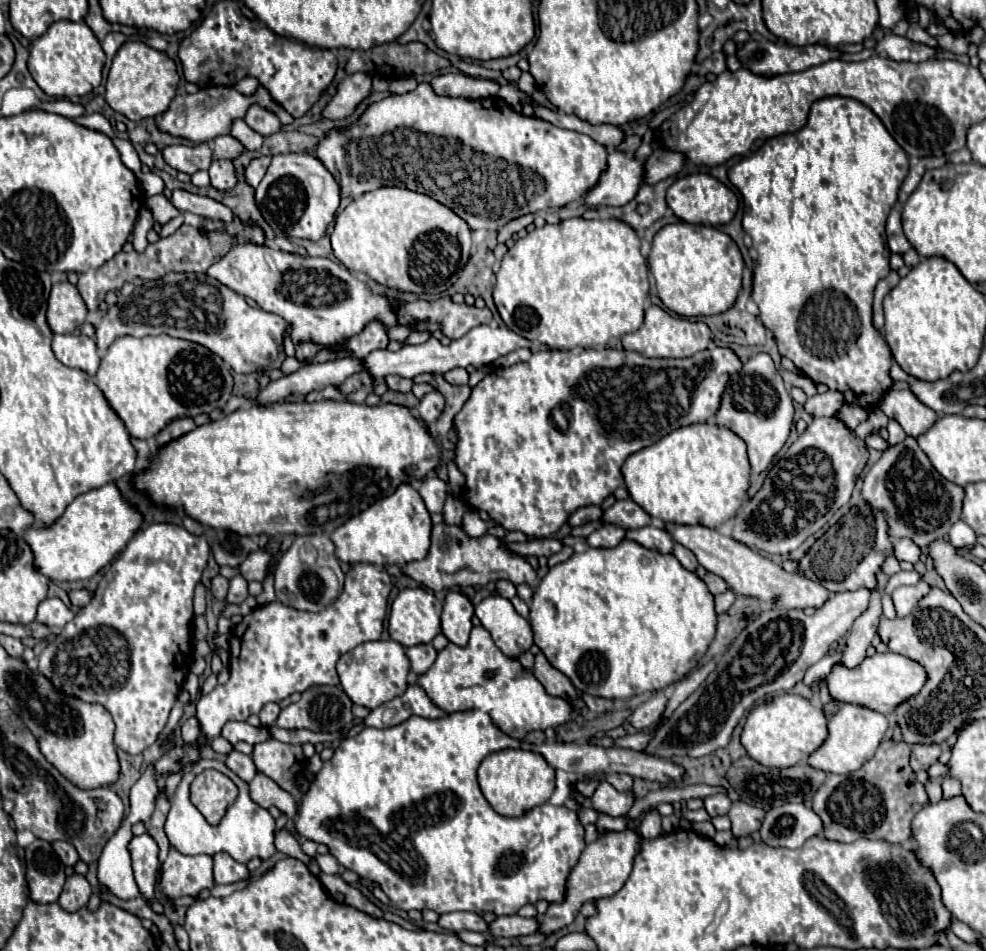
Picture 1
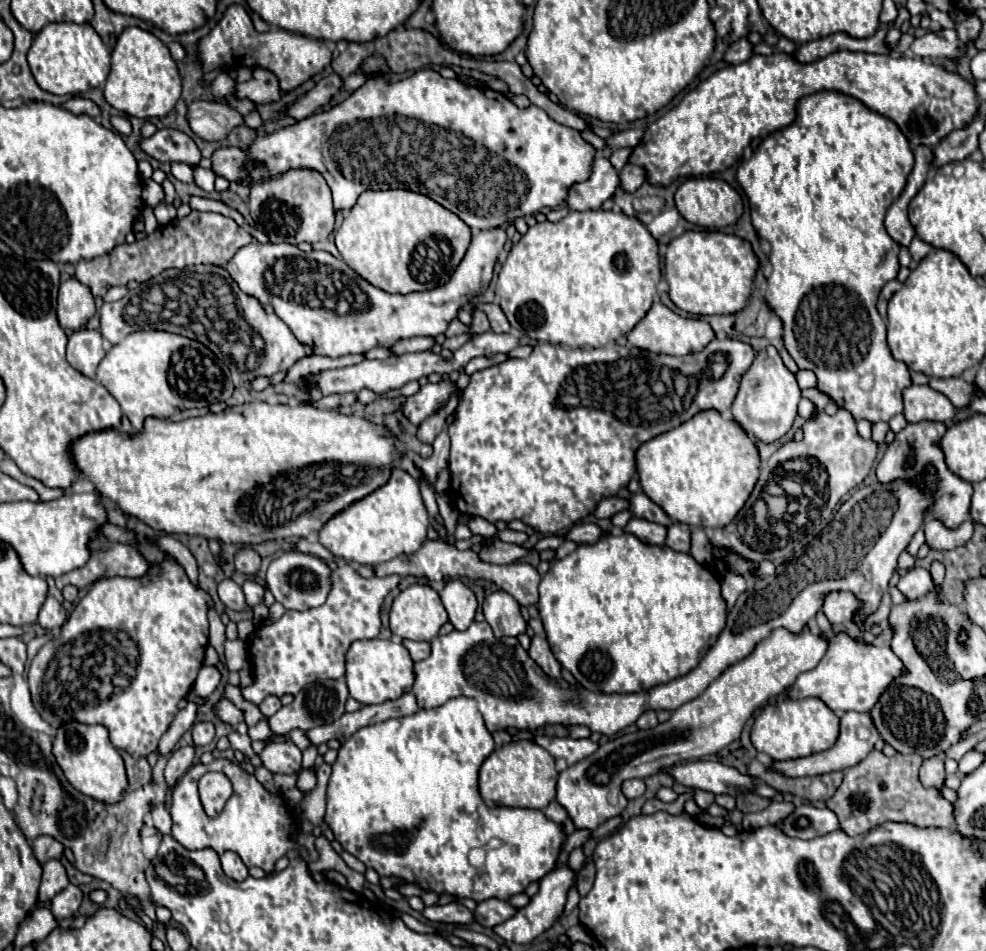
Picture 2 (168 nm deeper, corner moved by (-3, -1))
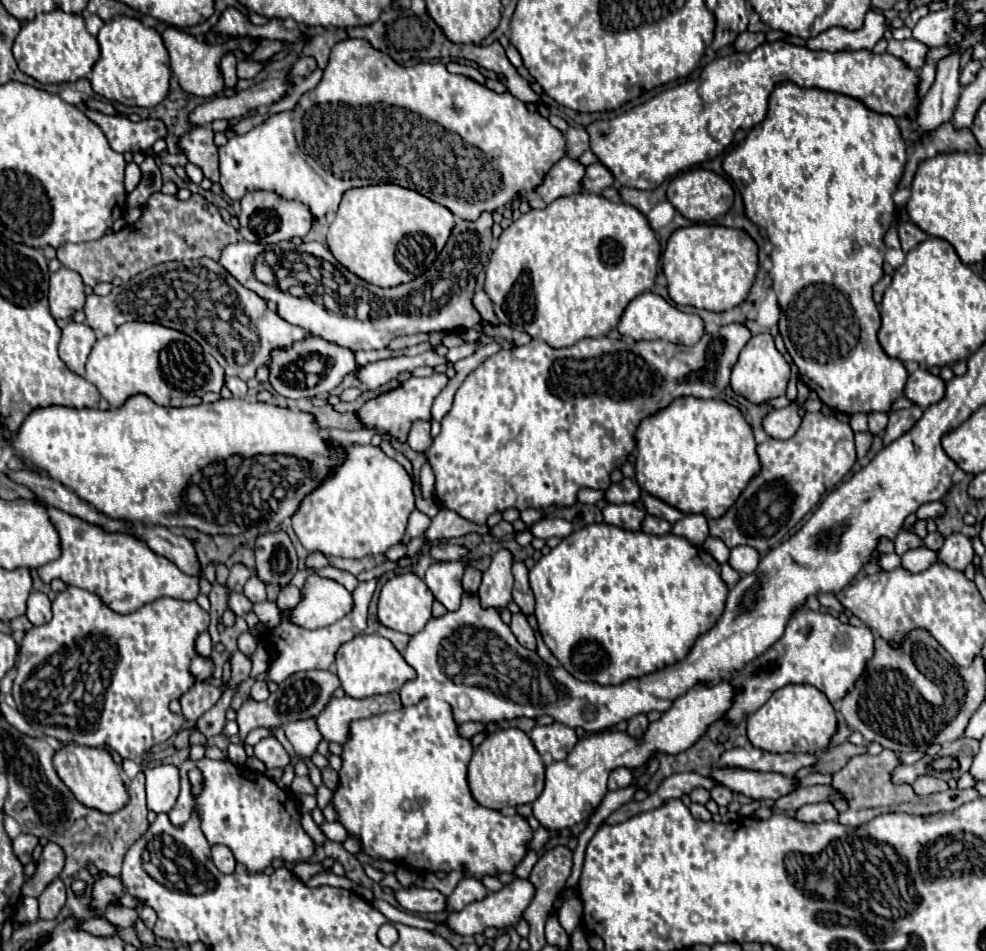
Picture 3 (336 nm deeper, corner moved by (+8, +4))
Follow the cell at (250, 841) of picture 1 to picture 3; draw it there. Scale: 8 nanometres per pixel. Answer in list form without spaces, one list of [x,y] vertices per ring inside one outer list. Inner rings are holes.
[[[201,758],[197,762],[185,760],[179,766],[179,770],[181,770],[181,794],[177,798],[177,804],[169,812],[169,818],[175,826],[187,822],[193,808],[197,808],[201,818],[201,830],[207,842],[231,848],[235,860],[245,864],[247,870],[253,872],[261,872],[265,866],[271,866],[271,862],[277,858],[297,864],[307,862],[315,854],[315,844],[301,826],[301,816],[295,798],[291,804],[287,790],[279,788],[265,774],[251,772],[247,770],[247,766],[237,766],[229,760],[209,758]],[[191,768],[207,768],[203,788],[195,796],[189,790],[187,774]]]

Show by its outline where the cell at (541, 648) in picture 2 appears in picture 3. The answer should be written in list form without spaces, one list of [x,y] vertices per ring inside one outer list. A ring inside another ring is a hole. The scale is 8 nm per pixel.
[[[517,612],[517,614],[513,614],[511,616],[511,630],[513,630],[513,634],[515,634],[515,638],[525,646],[525,648],[529,648],[529,650],[535,650],[535,634],[533,634],[533,630],[531,630],[531,626],[529,626],[529,622],[527,622],[527,616],[525,614],[521,614],[521,612]]]

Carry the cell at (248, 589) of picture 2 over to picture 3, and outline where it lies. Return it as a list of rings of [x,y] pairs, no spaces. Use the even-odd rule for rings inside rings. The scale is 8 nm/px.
[[[251,576],[251,578],[247,580],[247,584],[245,584],[245,588],[243,588],[243,594],[245,594],[251,602],[261,602],[261,600],[267,598],[267,596],[265,596],[265,584],[263,584],[259,578],[255,578],[255,576]]]

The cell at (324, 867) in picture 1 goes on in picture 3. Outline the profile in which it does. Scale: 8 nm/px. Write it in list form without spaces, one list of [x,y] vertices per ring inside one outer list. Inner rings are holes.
[[[338,821],[324,822],[320,829],[328,840],[333,842],[344,842],[348,837],[346,829]]]

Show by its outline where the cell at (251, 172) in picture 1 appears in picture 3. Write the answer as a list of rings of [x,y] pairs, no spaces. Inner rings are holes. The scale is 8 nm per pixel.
[[[199,126],[187,132],[185,136],[179,138],[179,148],[183,154],[189,158],[189,162],[197,164],[205,178],[211,182],[219,180],[219,156],[217,156],[217,146],[213,144],[213,130],[211,126]]]

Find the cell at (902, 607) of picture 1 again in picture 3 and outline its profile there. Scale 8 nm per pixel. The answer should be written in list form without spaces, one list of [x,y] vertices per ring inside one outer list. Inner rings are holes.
[[[913,548],[913,550],[907,550],[901,560],[903,560],[903,568],[911,570],[911,572],[923,572],[925,568],[929,568],[933,562],[937,562],[937,554],[939,552],[933,552],[931,548]]]

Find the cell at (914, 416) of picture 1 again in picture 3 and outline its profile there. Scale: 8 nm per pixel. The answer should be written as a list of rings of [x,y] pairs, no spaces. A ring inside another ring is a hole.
[[[923,368],[915,370],[909,376],[907,386],[905,386],[905,396],[921,408],[937,404],[943,398],[943,394],[945,394],[945,382]]]

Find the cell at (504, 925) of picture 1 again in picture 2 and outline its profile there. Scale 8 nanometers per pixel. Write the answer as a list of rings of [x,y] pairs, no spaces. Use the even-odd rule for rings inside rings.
[[[486,899],[482,903],[478,903],[474,917],[476,921],[486,927],[486,929],[494,929],[496,925],[508,921],[508,917],[512,917],[512,913],[516,913],[516,909],[500,899]]]

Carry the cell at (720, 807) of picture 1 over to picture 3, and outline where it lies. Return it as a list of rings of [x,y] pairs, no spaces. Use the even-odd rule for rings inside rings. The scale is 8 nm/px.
[[[715,786],[713,790],[711,790],[711,798],[721,806],[721,804],[729,804],[731,800],[733,800],[733,792],[729,790],[729,788],[725,788],[725,786]]]

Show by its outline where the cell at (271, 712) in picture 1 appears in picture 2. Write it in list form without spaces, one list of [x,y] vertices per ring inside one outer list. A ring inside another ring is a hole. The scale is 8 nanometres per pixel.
[[[266,697],[262,703],[260,703],[260,711],[264,717],[272,717],[272,713],[276,713],[280,709],[280,699],[278,697]]]

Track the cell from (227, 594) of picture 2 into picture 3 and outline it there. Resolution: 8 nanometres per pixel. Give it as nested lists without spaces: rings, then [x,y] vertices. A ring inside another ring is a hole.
[[[229,594],[227,604],[229,604],[229,608],[231,608],[237,616],[245,616],[247,612],[253,610],[253,602],[251,602],[245,594]]]

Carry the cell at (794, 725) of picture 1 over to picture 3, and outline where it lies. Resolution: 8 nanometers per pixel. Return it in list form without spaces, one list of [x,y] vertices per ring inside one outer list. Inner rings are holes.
[[[787,684],[771,694],[771,698],[747,718],[747,736],[755,748],[767,752],[805,752],[819,754],[837,732],[839,718],[827,696],[811,684]]]

